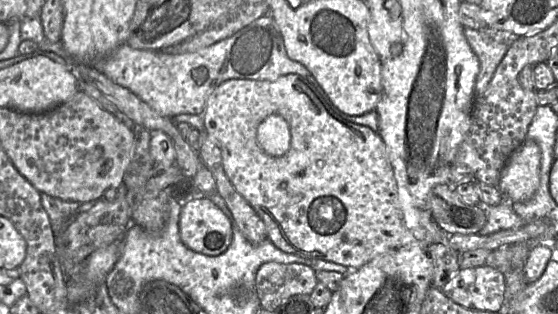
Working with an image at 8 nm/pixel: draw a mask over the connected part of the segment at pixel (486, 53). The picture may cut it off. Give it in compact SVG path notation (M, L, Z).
M464 27L463 32L480 62L480 71L475 82L475 93L476 95L482 94L506 54L509 45L469 27Z

